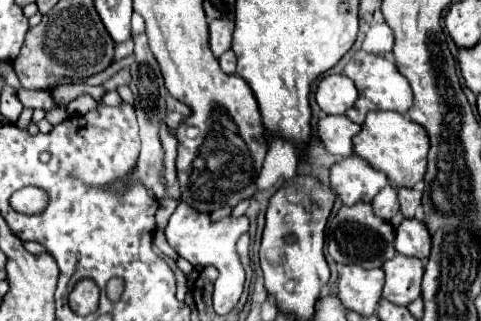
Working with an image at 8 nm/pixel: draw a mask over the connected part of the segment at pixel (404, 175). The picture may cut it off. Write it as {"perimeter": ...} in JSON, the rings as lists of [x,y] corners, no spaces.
{"perimeter":[[[371,112],[365,118],[357,138],[353,138],[353,146],[357,156],[365,158],[371,166],[377,166],[377,170],[385,172],[387,178],[397,186],[413,188],[425,176],[429,136],[425,134],[425,128],[417,126],[413,120],[401,116],[399,112]]]}

